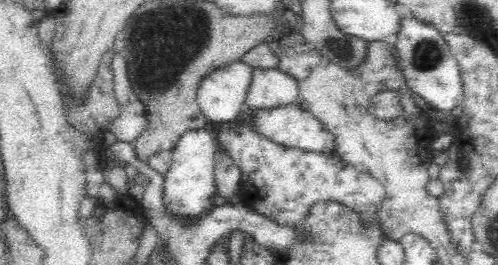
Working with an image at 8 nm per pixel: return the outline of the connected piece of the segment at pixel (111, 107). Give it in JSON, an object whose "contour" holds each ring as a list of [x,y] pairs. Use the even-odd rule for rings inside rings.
{"contour":[[[111,48],[100,60],[93,88],[89,92],[89,100],[81,105],[81,108],[71,108],[67,112],[66,120],[79,133],[101,138],[121,113],[123,106],[115,97],[114,74],[111,67],[114,56],[115,51]]]}

